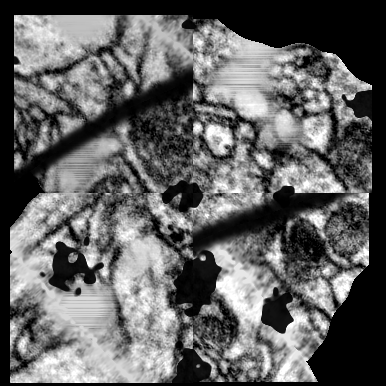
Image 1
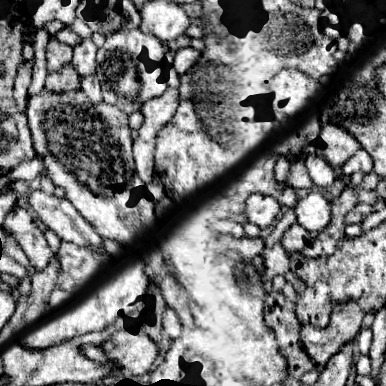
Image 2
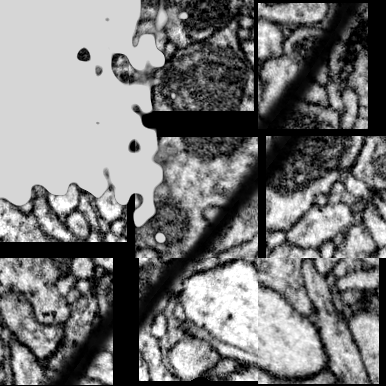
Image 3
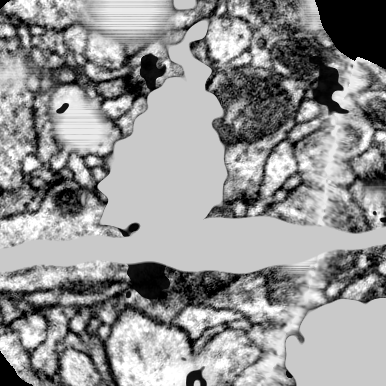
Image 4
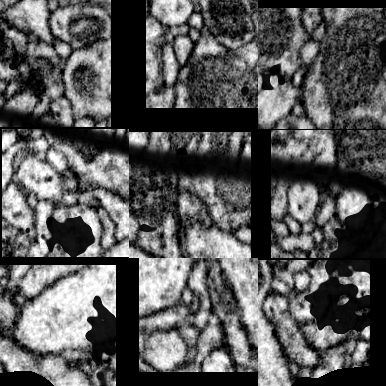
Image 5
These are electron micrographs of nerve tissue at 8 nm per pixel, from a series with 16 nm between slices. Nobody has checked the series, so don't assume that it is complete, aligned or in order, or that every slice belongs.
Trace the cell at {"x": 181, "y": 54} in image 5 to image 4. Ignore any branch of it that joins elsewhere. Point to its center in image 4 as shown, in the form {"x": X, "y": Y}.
{"x": 309, "y": 110}

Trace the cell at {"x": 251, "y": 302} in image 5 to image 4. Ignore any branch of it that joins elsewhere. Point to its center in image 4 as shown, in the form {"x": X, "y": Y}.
{"x": 71, "y": 226}

